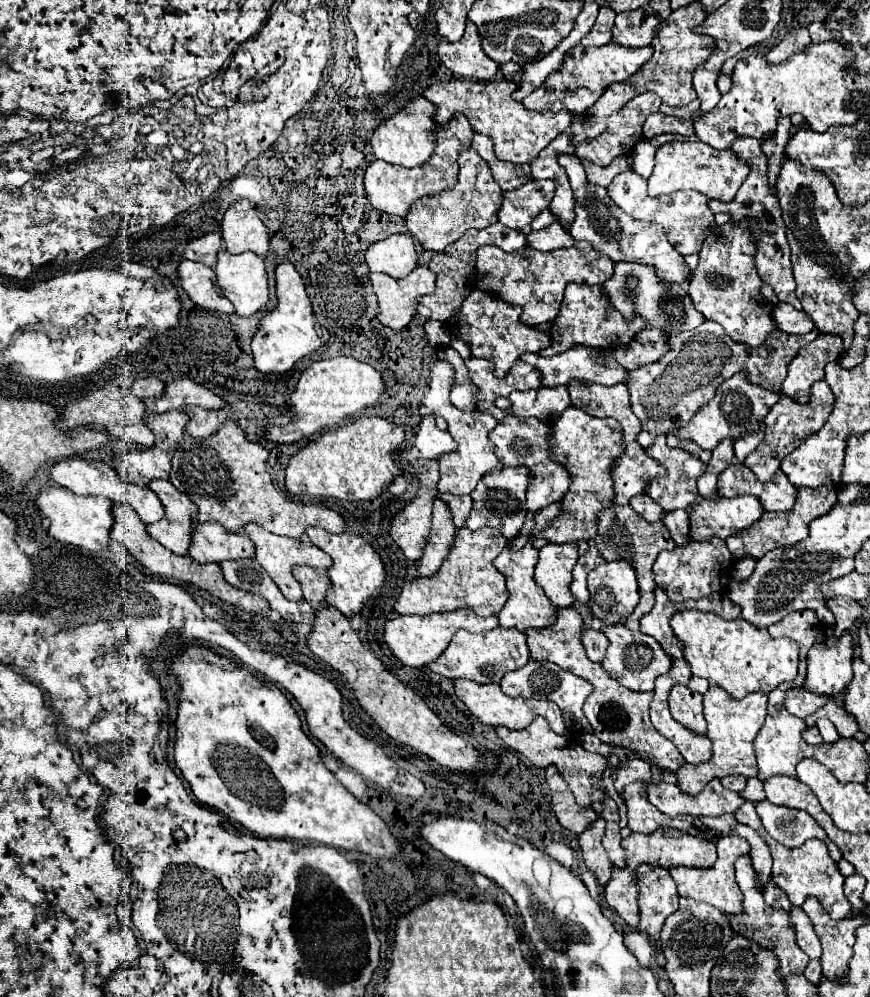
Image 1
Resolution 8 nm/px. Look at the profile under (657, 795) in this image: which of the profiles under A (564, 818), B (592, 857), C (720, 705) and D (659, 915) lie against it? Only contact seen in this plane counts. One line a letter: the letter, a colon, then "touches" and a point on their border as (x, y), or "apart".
A: apart
B: apart
C: touches (699, 791)
D: apart

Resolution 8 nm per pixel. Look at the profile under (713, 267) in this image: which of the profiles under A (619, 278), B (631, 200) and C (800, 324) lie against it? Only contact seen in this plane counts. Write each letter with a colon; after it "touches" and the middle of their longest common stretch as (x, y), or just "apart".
A: touches (693, 303)
B: touches (705, 239)
C: touches (773, 319)

